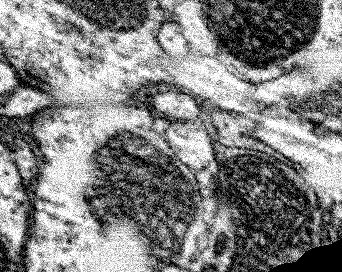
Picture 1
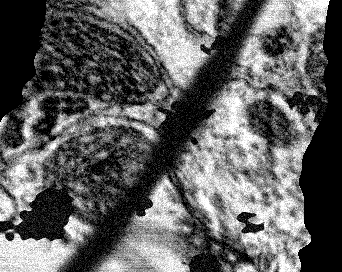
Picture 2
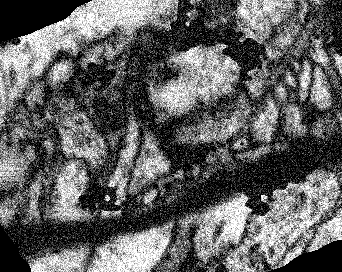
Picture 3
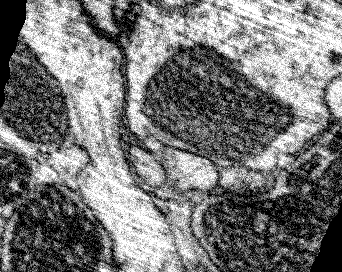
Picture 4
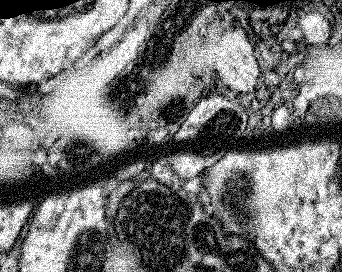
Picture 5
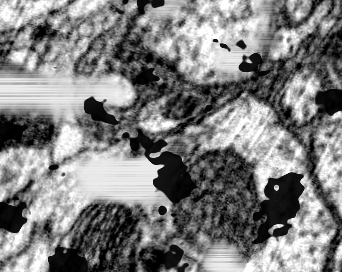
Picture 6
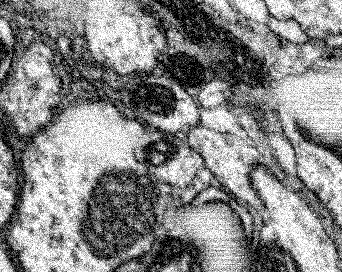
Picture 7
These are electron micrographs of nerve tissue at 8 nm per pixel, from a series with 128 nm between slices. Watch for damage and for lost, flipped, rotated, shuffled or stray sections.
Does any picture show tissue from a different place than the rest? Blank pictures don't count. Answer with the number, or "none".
3

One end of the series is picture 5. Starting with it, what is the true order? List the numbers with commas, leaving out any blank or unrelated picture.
5, 7, 6, 2, 1, 4

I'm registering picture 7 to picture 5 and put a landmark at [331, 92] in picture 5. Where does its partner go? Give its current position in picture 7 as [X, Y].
[24, 61]

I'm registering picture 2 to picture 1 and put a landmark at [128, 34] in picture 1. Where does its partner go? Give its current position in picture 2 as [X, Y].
[227, 114]

